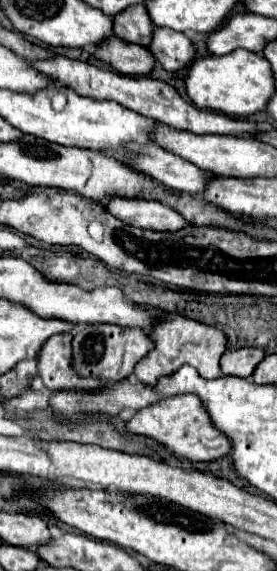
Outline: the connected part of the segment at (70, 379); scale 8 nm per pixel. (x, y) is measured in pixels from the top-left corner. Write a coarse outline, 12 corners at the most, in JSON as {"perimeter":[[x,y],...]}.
{"perimeter":[[72,334],[48,338],[38,356],[46,388],[96,390],[104,380],[72,368]]}

